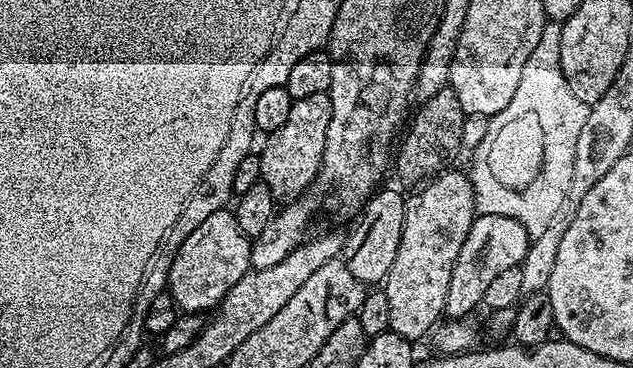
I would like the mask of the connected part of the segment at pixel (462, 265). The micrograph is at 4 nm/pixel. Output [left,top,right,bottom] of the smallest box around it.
[444,215,531,319]

